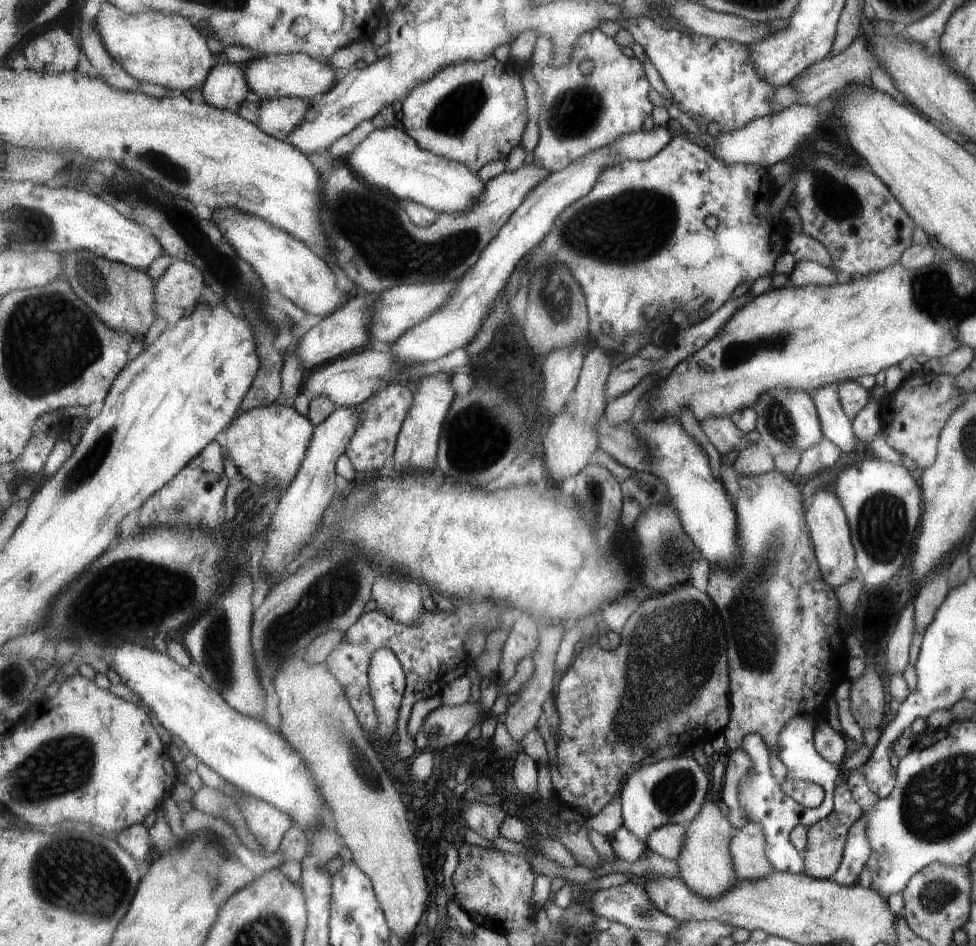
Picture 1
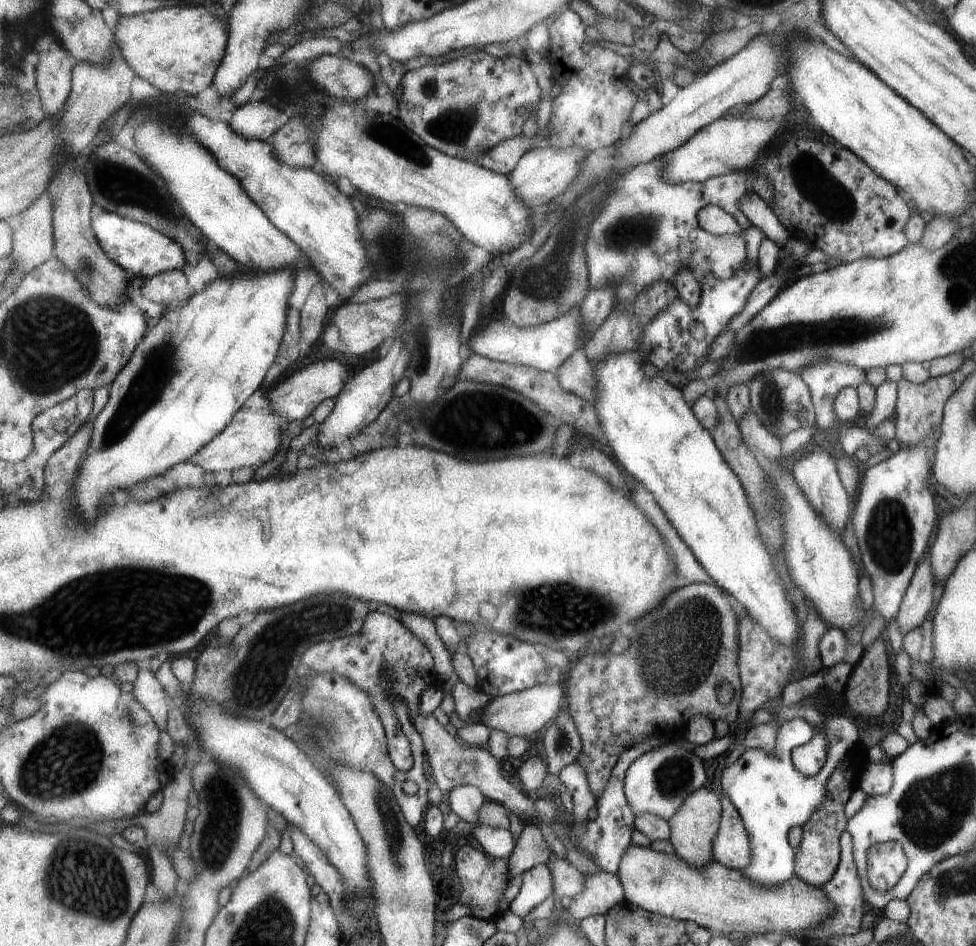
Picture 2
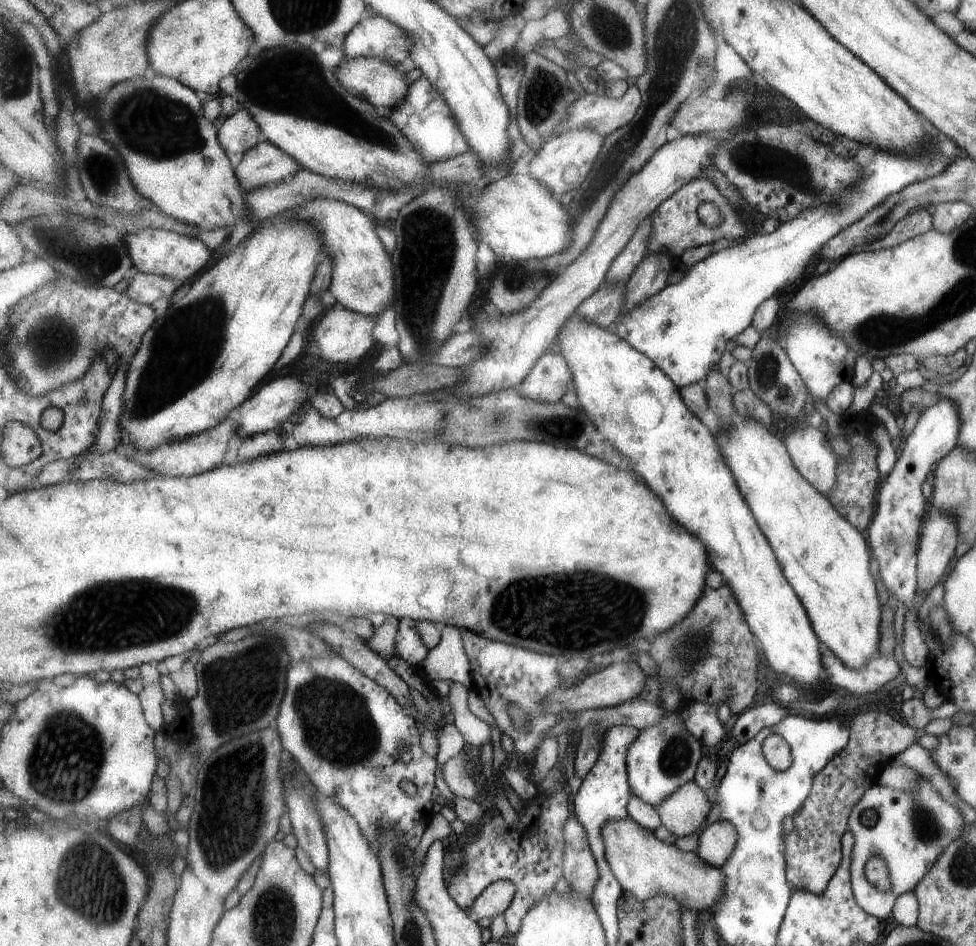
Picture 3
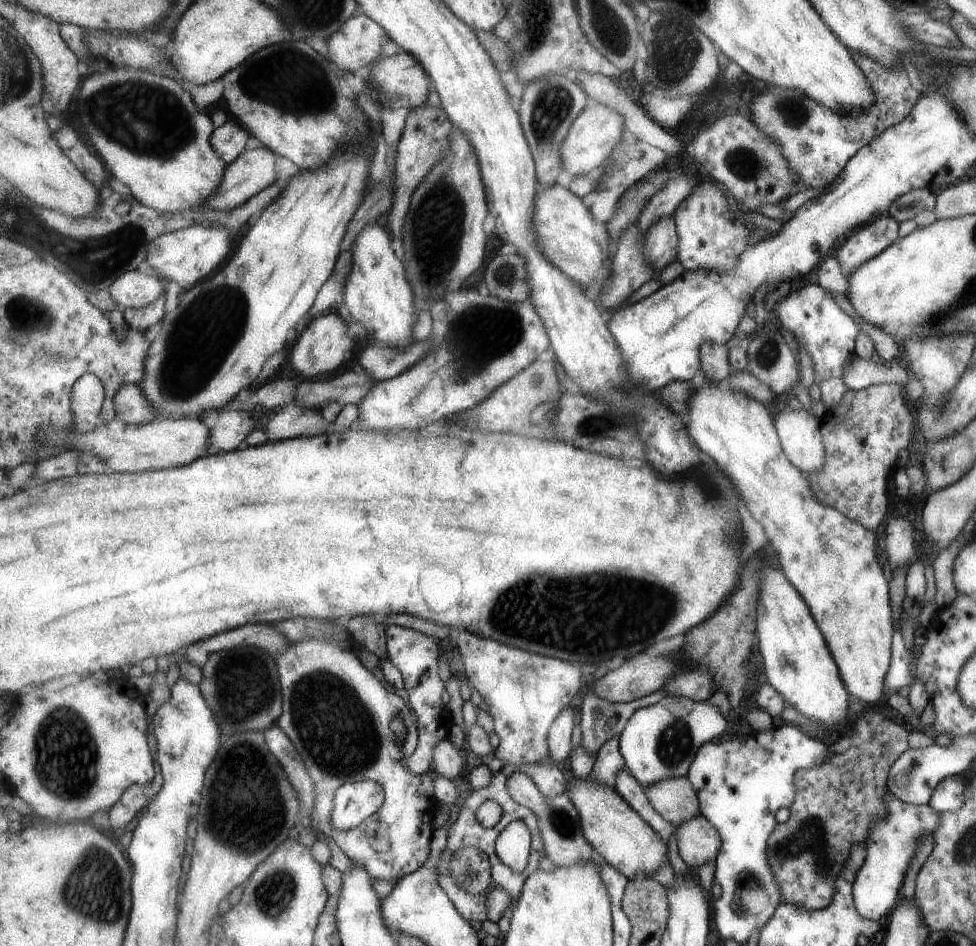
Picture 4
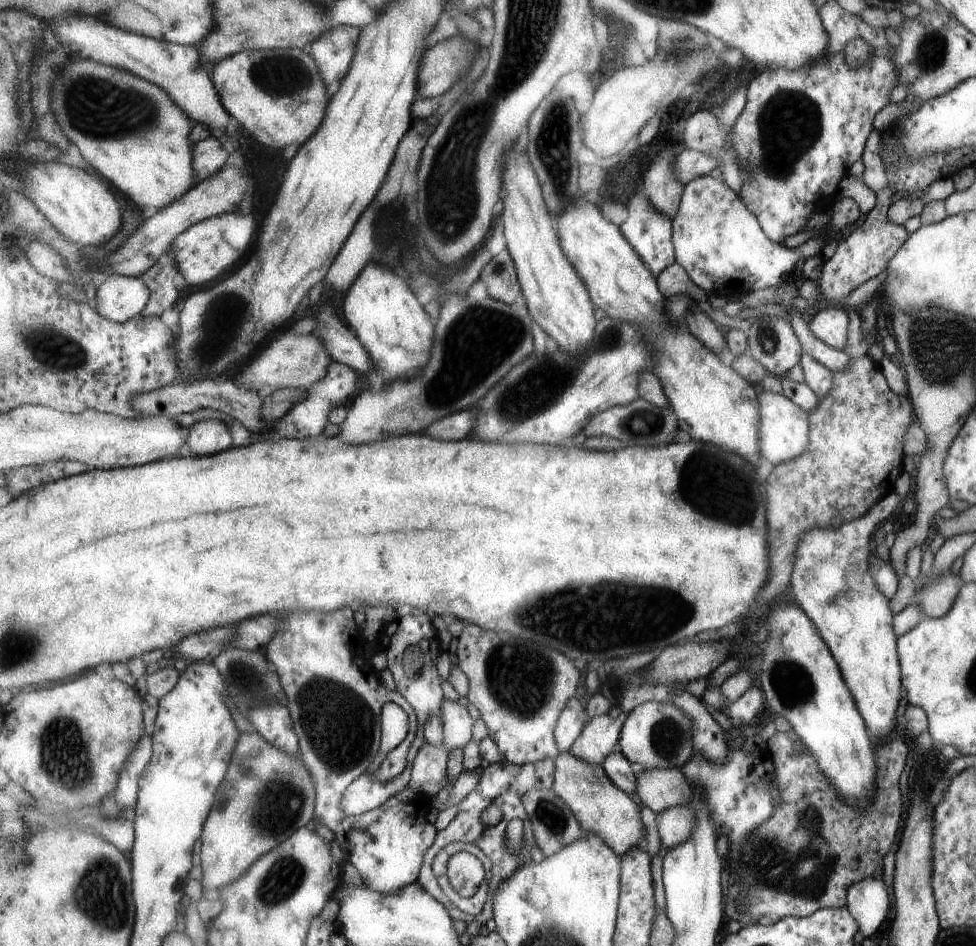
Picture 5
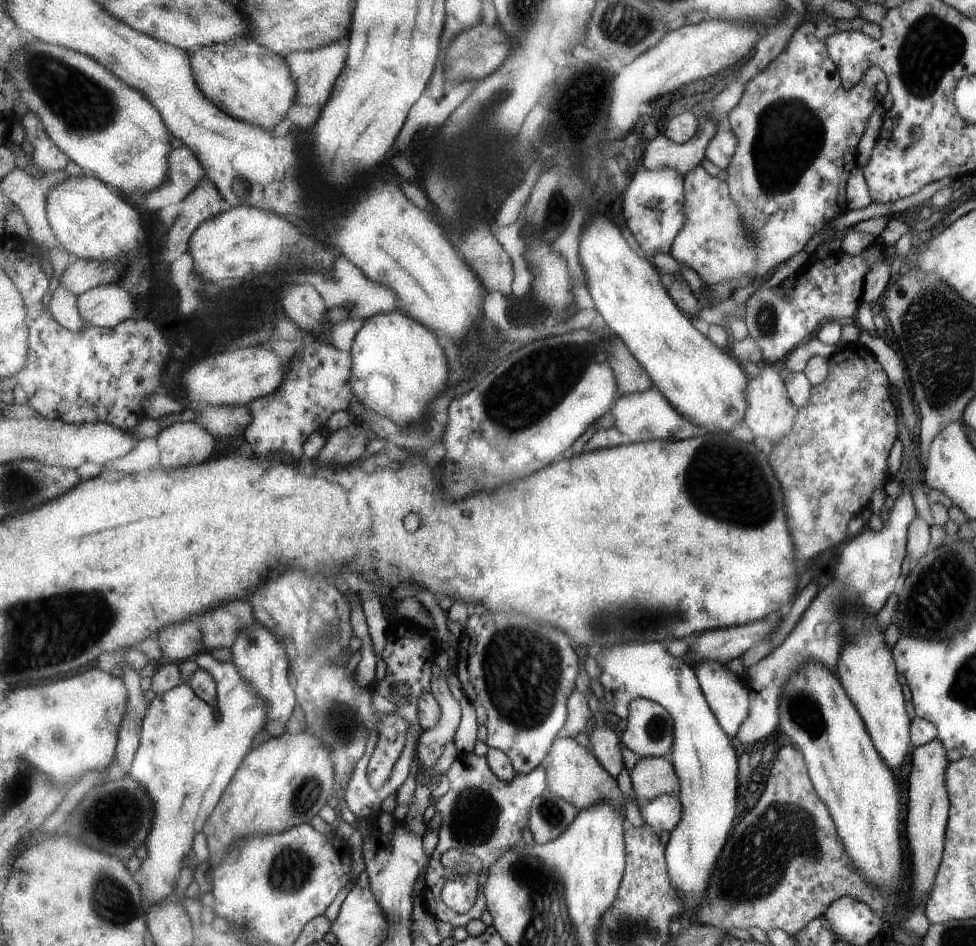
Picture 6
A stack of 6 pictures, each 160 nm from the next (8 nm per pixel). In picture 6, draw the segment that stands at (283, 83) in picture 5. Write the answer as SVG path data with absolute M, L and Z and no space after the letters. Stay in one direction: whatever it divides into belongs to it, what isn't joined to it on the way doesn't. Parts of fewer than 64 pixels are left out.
M233 37L225 43L193 48L190 52L200 89L233 118L261 128L275 128L298 100L298 84L293 80L286 58L253 40Z

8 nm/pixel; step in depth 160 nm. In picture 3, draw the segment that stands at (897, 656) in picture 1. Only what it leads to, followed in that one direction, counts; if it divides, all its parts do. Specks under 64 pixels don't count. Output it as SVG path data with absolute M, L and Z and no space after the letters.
M933 508L924 522L924 532L917 553L917 592L926 594L939 582L957 546L955 518Z

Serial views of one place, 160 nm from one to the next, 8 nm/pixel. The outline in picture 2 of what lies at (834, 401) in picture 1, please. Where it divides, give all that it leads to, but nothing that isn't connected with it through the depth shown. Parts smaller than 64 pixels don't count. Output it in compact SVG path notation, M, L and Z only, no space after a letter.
M819 361L797 373L812 391L816 426L825 430L831 429L835 423L839 426L840 423L834 413L837 393L843 387L856 387L865 379L861 369L837 361Z

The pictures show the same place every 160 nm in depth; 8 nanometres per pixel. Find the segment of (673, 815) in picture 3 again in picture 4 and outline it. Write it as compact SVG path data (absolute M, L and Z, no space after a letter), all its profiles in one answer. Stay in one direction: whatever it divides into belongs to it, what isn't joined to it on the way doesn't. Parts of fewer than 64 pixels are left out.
M687 775L659 781L646 793L654 808L677 828L702 814L698 792Z

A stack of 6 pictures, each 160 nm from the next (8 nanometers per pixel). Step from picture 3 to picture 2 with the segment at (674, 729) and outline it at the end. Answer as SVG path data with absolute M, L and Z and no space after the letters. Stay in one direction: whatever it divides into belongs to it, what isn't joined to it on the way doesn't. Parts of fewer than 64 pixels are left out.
M668 740L646 752L631 764L625 775L624 789L636 818L640 813L651 813L670 821L691 794L705 786L709 780L705 762L683 745L673 743L673 740Z

